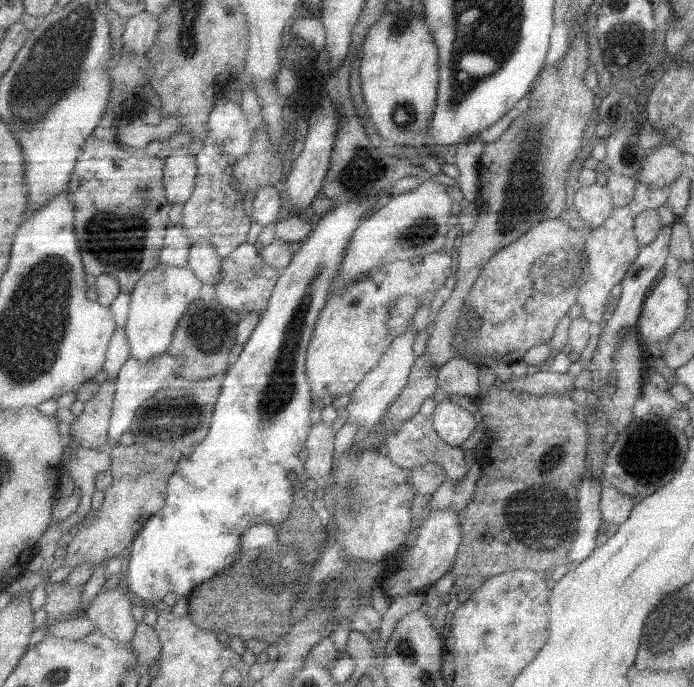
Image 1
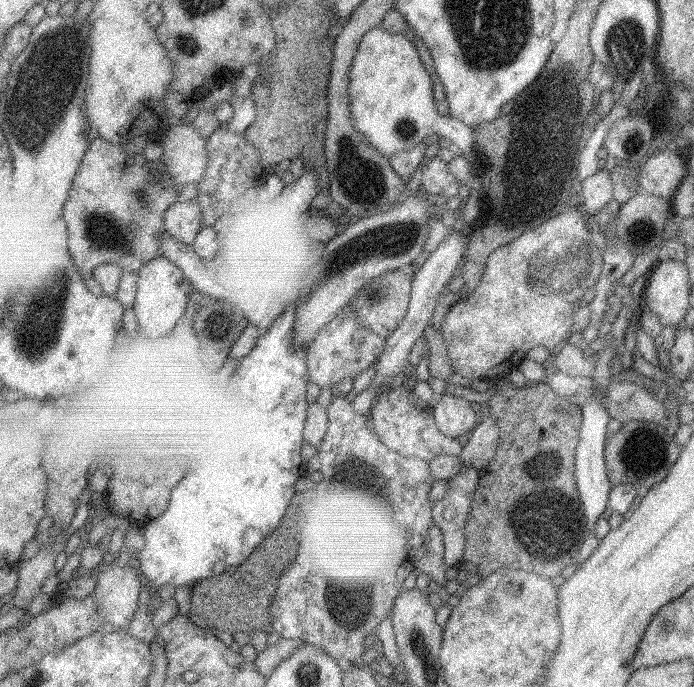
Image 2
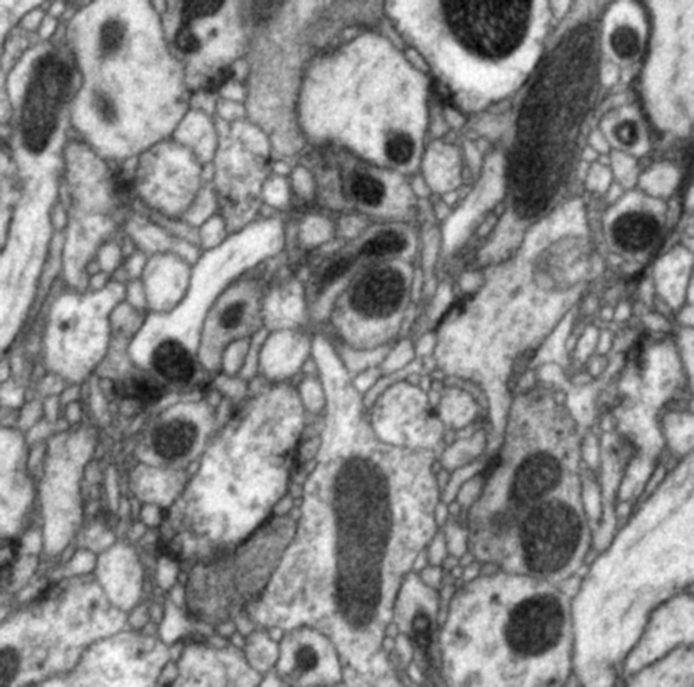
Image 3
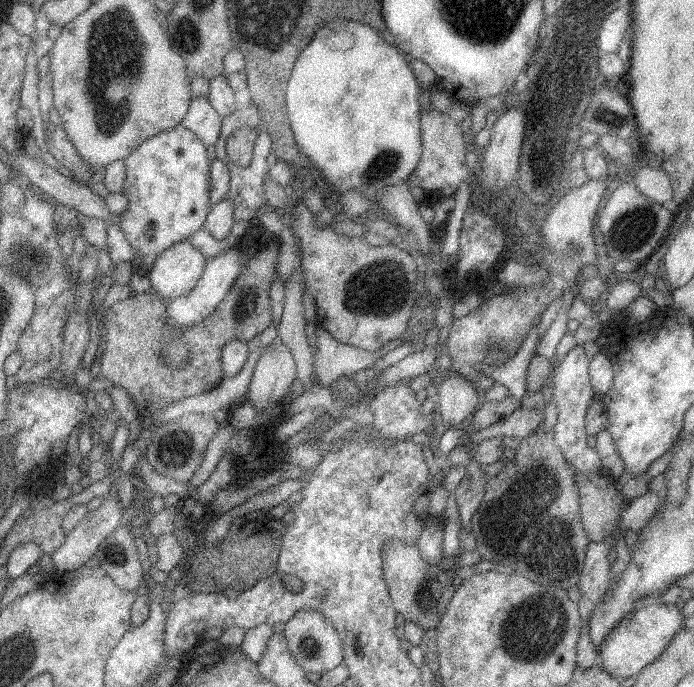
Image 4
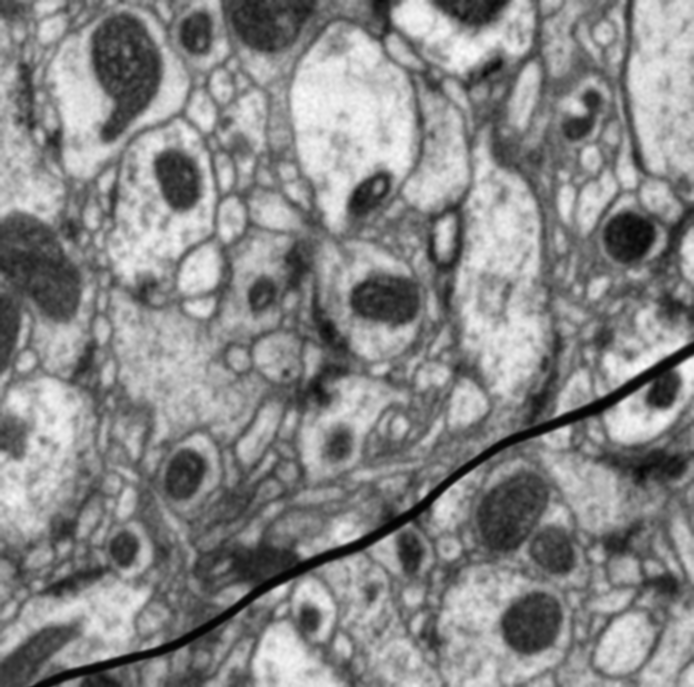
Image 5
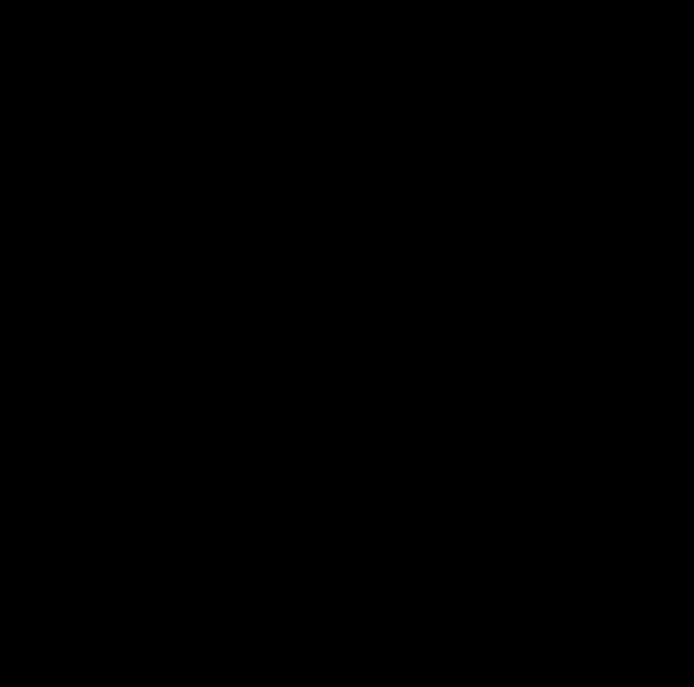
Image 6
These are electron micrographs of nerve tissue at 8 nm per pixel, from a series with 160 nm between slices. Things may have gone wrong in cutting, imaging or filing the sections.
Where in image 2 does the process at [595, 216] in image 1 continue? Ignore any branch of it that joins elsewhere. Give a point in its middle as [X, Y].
[597, 191]

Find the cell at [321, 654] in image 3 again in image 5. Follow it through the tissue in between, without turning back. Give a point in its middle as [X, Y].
[316, 607]

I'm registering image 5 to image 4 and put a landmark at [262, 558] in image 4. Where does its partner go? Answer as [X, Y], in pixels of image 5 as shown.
[268, 571]

